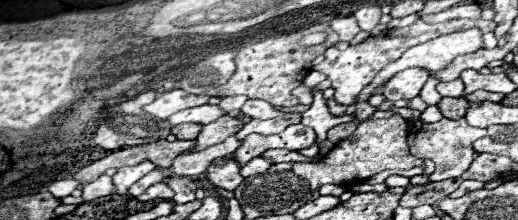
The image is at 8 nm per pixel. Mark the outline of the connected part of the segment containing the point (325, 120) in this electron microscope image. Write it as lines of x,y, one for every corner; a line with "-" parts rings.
314,91
314,103
310,105
308,111
302,113
302,123
312,127
316,131
317,143
324,141
326,138
326,131
340,125
340,123
348,123
348,121
354,120
354,115
345,114
340,117
336,117
328,111
326,107
326,99
322,95
322,91

